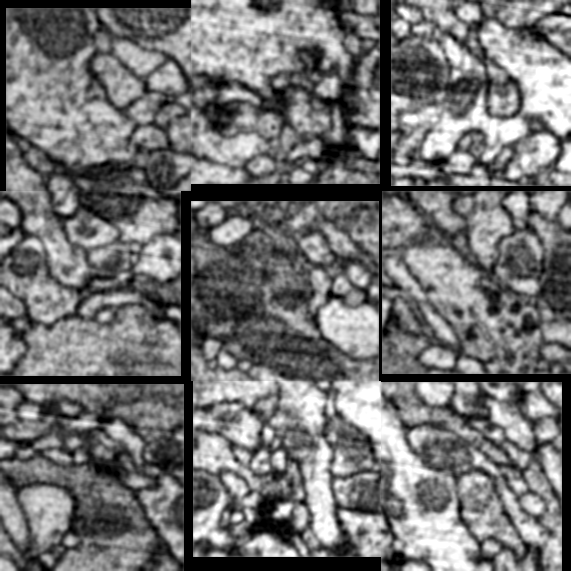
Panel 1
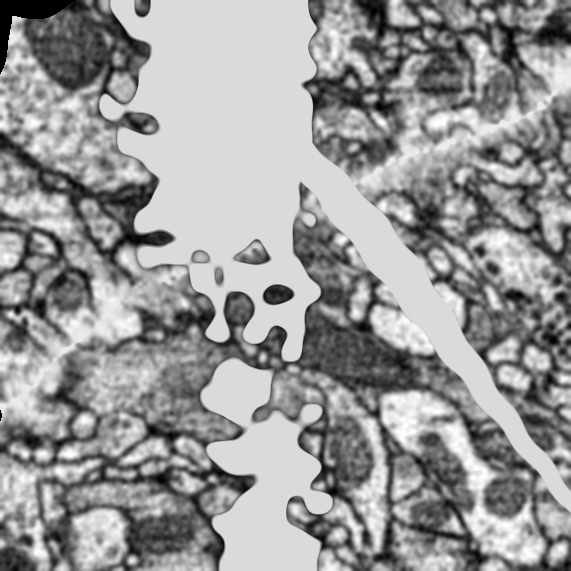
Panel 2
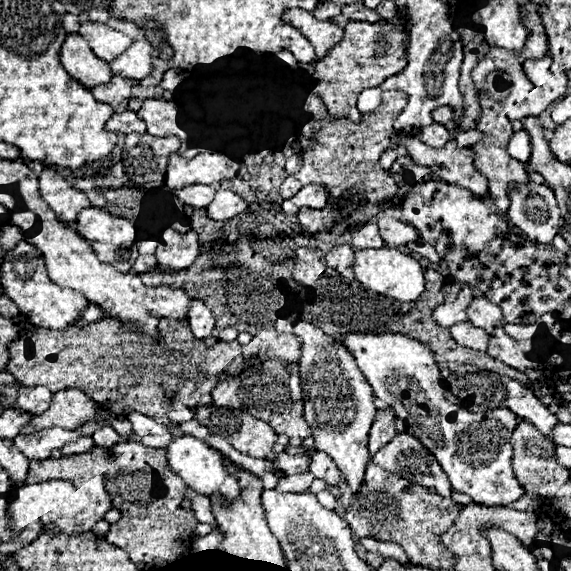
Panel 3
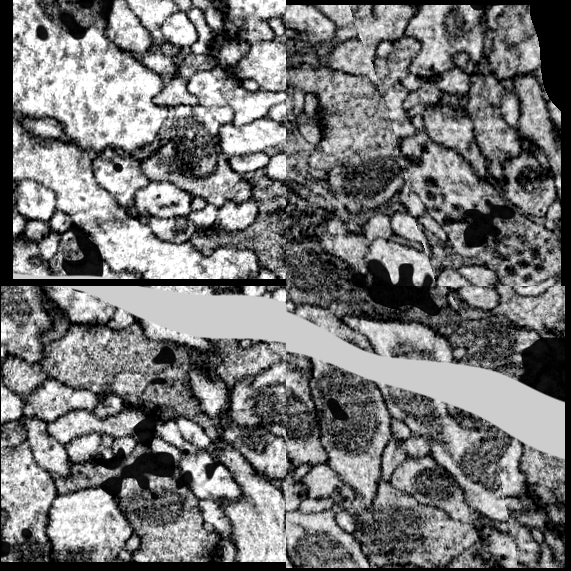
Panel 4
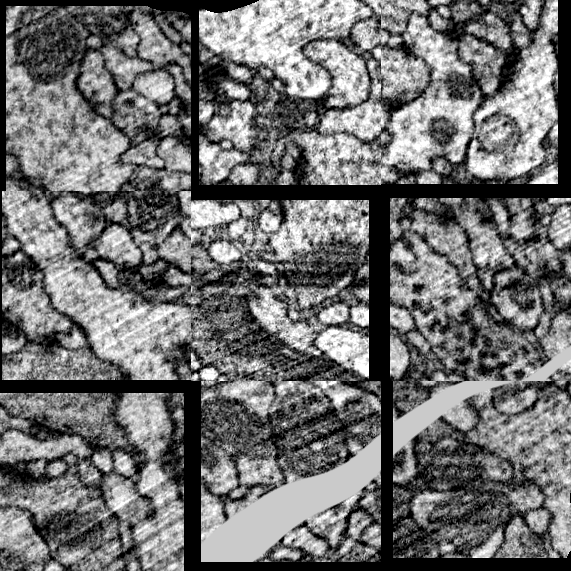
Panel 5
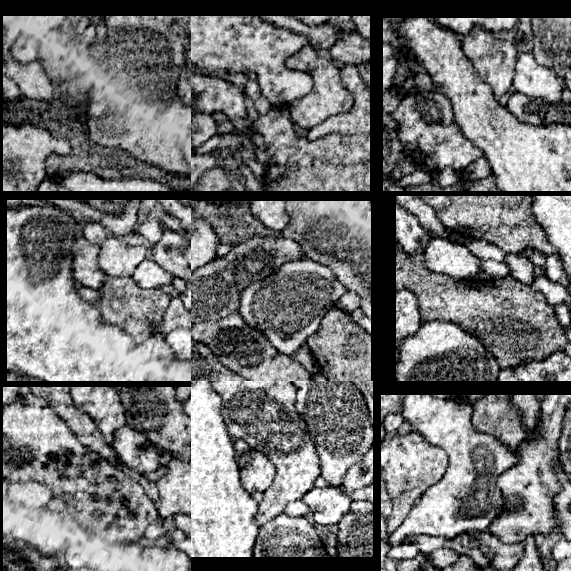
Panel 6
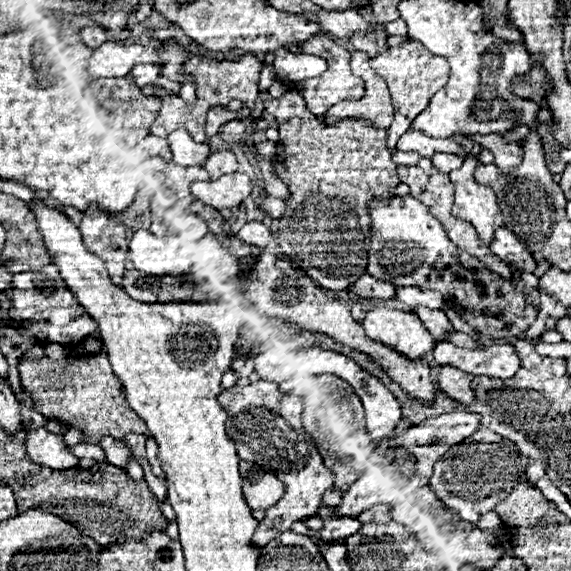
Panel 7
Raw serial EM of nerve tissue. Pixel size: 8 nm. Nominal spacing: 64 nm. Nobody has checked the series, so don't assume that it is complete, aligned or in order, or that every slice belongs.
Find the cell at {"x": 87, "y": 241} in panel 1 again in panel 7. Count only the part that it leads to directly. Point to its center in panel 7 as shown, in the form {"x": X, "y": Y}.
{"x": 159, "y": 257}

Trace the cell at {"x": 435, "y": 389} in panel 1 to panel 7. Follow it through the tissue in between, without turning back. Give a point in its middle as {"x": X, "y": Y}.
{"x": 455, "y": 382}

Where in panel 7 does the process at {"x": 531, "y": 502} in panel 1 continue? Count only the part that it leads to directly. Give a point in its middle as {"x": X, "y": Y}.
{"x": 534, "y": 473}

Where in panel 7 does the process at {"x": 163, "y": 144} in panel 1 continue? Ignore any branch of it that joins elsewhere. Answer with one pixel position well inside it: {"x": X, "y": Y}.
{"x": 151, "y": 147}

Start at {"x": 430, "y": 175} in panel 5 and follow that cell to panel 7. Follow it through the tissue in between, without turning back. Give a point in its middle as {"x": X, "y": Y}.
{"x": 446, "y": 162}

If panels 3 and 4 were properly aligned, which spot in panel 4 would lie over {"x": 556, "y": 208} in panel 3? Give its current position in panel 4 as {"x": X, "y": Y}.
{"x": 553, "y": 180}

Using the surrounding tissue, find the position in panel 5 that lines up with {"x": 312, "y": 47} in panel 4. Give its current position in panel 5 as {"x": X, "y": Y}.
{"x": 311, "y": 99}

